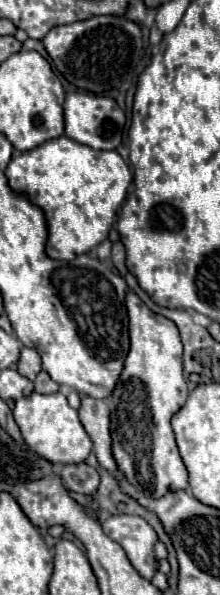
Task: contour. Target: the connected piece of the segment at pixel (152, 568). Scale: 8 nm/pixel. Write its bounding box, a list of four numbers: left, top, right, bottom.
[101,515,157,579]

